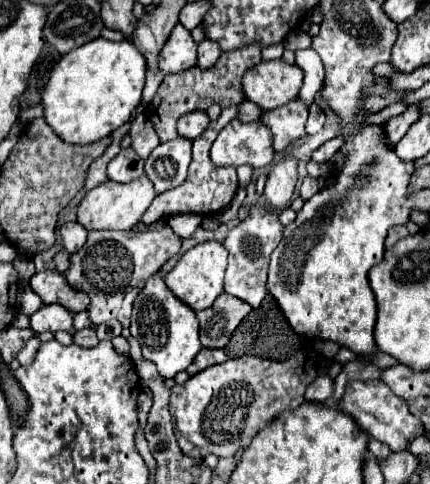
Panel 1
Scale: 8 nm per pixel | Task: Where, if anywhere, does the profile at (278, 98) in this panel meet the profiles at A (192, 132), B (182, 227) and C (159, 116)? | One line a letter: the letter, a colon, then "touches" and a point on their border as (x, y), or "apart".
A: apart
B: apart
C: touches (243, 78)

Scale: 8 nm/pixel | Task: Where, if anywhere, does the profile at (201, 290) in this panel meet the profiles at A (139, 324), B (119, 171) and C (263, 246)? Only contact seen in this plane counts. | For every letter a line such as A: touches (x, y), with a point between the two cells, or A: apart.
A: touches (176, 296)
B: apart
C: touches (227, 264)

